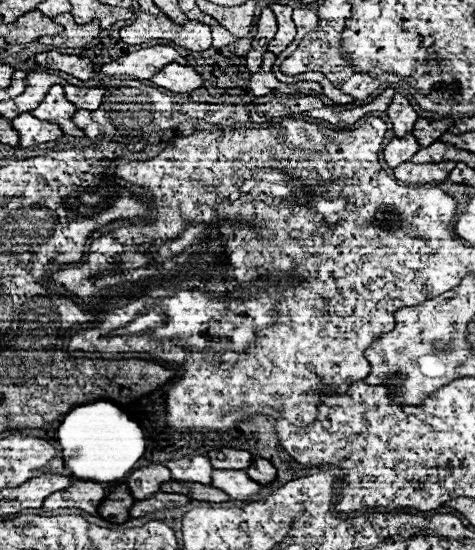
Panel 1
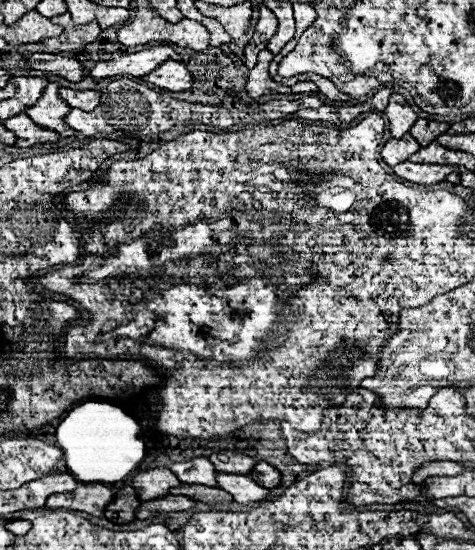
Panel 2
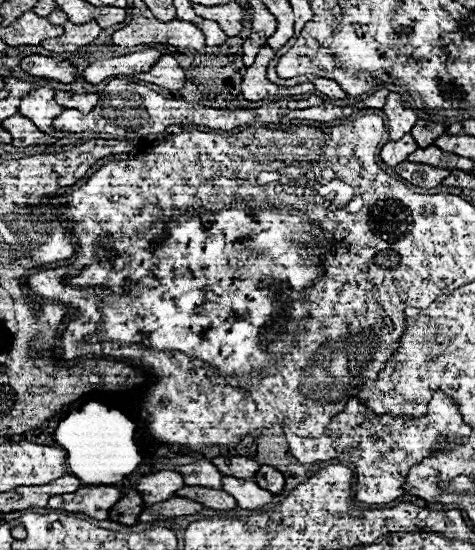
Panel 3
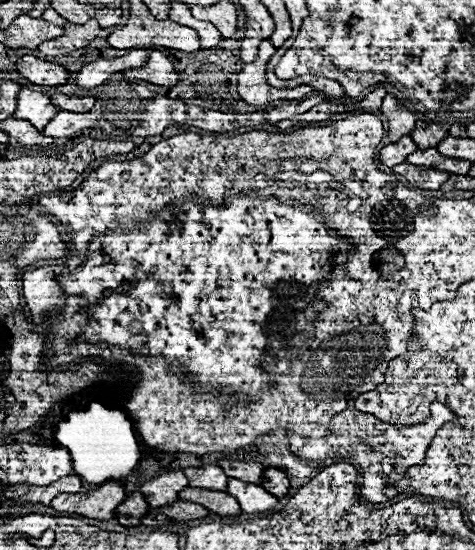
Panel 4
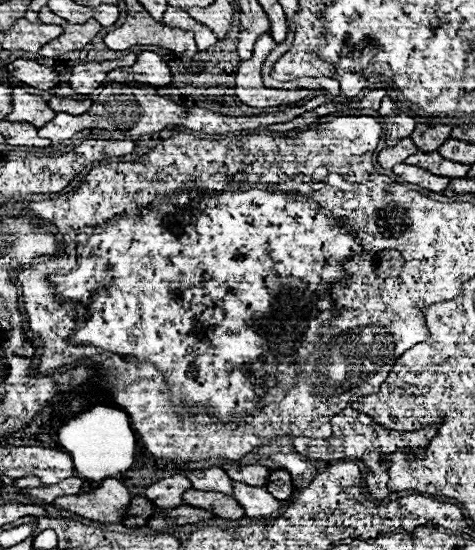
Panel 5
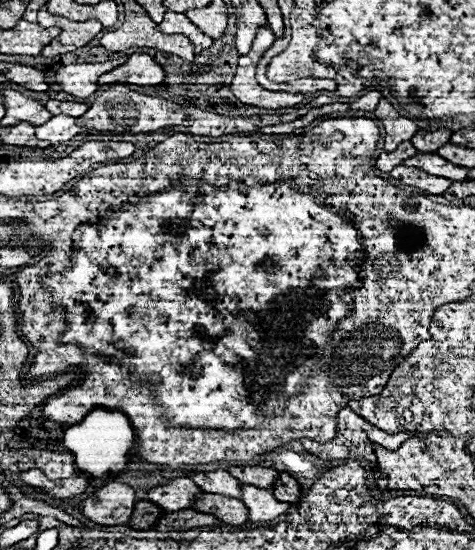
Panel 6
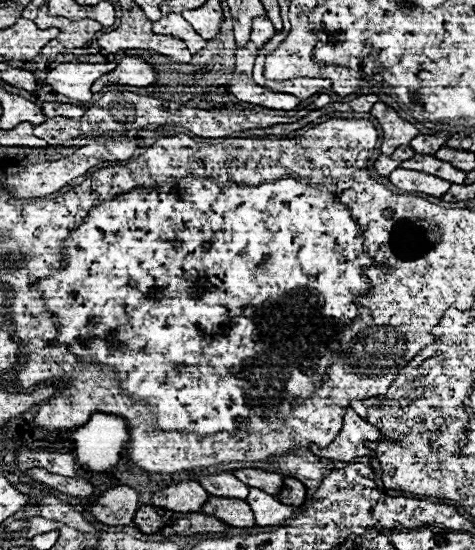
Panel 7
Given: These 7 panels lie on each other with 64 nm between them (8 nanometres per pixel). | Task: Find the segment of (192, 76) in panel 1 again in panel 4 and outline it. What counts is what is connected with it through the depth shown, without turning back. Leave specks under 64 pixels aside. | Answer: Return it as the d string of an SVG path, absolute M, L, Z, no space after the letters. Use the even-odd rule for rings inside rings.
M158 50L150 52L150 60L146 62L146 66L120 72L118 78L126 80L126 82L144 80L144 82L150 82L150 84L156 84L156 86L164 86L164 88L174 88L178 84L178 80L180 80L178 72L174 68L174 62L166 54L162 54Z

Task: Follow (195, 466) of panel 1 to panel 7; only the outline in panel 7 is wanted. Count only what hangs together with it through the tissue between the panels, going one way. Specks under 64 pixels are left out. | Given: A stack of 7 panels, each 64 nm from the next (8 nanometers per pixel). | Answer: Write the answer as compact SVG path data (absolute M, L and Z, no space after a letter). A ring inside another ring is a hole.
M220 472L220 474L208 474L198 480L202 488L212 494L212 496L224 496L224 498L244 498L248 496L248 486L242 484L238 478L234 478L230 472Z

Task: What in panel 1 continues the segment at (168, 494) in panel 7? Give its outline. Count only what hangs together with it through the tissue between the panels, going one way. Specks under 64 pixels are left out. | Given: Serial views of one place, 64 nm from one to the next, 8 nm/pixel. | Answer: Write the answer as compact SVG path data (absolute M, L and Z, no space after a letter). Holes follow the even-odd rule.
M150 464L138 470L132 470L130 476L126 478L126 484L130 488L130 494L138 498L152 496L160 490L160 484L170 480L170 470L162 464Z

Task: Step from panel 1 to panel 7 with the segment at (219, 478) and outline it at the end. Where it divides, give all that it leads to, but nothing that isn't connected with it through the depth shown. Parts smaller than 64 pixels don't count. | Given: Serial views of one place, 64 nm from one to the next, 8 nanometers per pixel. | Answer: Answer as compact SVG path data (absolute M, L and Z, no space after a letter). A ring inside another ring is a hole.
M250 488L246 502L250 504L258 526L276 526L286 518L294 516L294 508L282 504L272 494L266 494L258 488Z

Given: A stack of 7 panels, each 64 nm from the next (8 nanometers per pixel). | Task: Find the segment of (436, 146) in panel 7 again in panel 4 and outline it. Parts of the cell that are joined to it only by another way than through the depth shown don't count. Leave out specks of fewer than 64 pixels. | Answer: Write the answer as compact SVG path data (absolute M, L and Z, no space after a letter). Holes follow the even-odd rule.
M418 120L414 132L410 134L414 138L414 142L418 144L420 150L426 148L436 148L438 142L448 134L448 124L428 124Z

